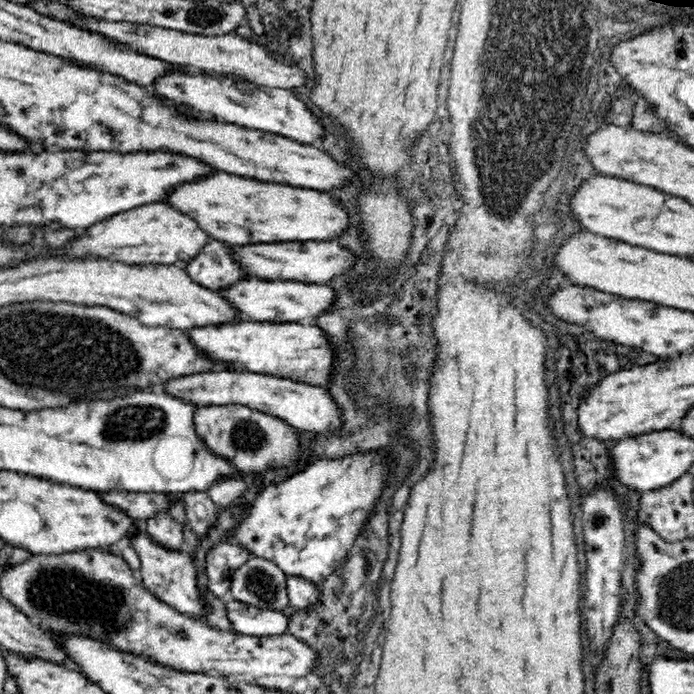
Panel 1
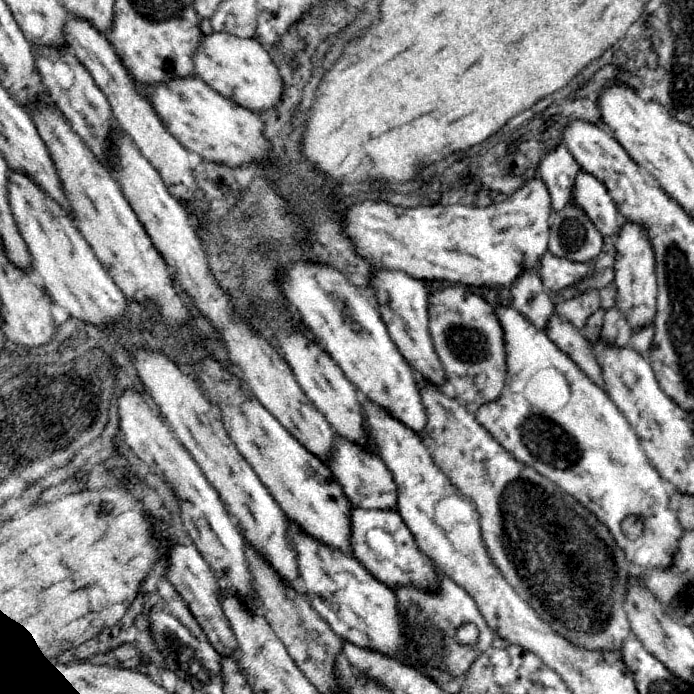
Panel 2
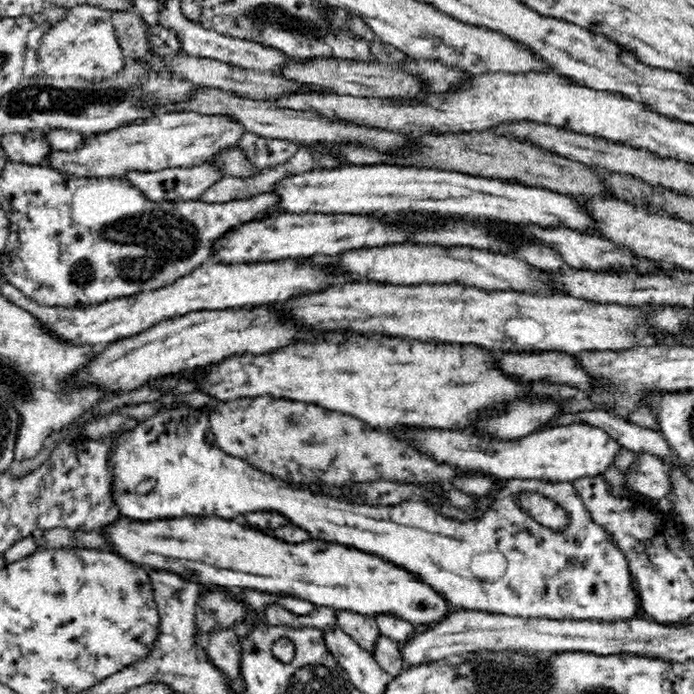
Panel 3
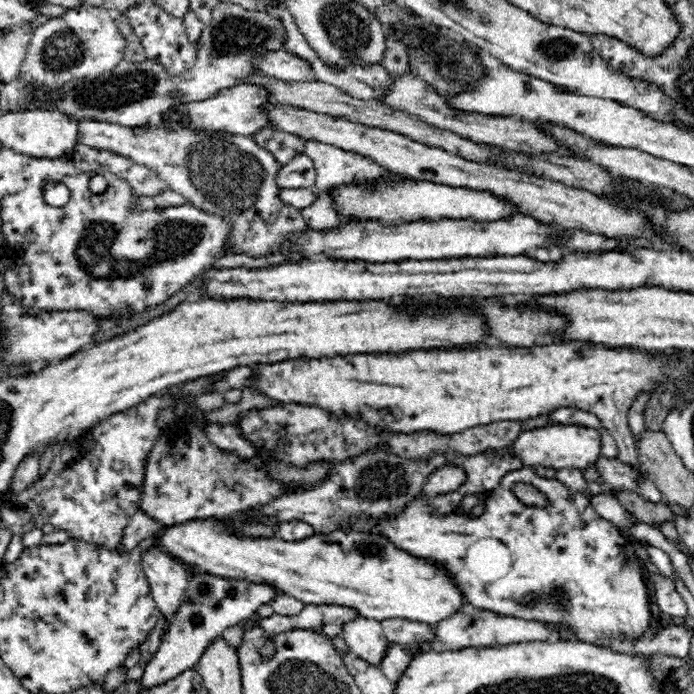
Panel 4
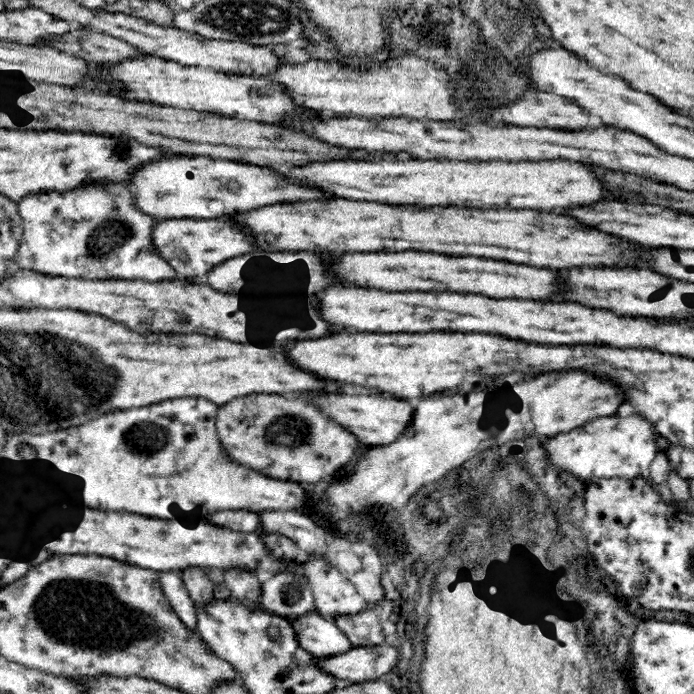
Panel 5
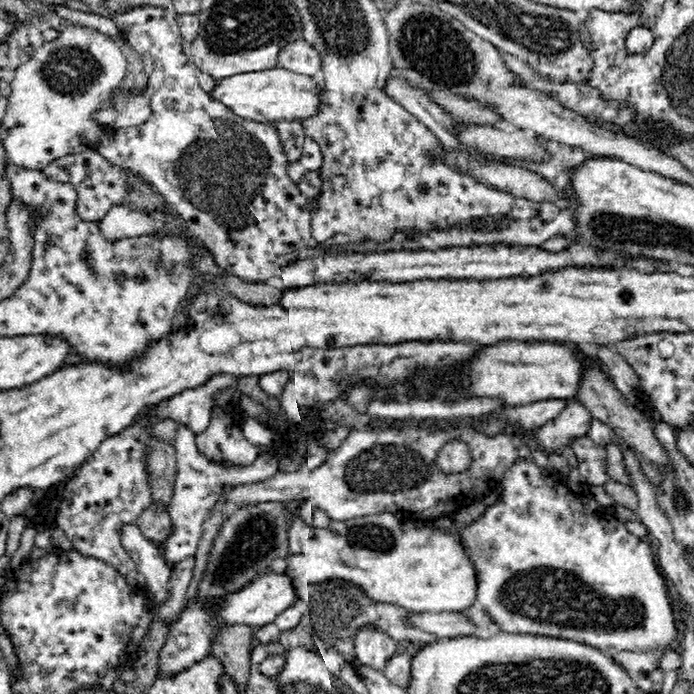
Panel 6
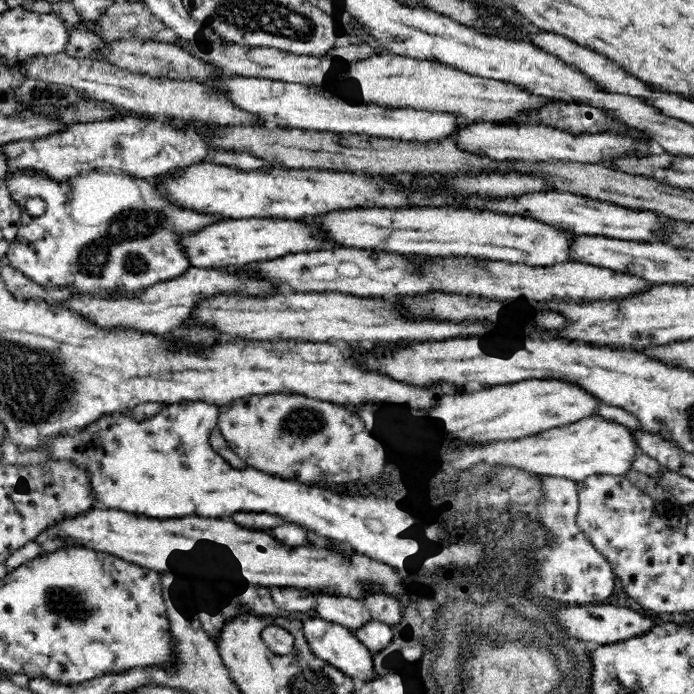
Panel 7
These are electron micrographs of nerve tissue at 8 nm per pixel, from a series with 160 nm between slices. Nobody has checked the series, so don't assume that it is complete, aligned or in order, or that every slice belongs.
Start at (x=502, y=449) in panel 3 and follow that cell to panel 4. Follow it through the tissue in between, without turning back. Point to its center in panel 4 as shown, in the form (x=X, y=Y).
(x=574, y=447)

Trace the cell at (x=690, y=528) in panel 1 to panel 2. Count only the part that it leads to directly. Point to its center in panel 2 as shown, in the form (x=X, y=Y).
(x=237, y=15)

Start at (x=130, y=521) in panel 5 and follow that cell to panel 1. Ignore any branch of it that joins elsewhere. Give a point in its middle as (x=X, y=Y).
(x=29, y=513)

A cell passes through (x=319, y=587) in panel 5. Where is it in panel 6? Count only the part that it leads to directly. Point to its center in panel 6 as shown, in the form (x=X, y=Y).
(x=373, y=649)

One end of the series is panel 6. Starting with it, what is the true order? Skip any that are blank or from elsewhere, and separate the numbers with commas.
6, 4, 3, 7, 5, 2, 1

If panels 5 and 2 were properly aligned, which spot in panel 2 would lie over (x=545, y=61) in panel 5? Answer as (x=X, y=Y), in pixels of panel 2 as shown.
(x=1, y=379)

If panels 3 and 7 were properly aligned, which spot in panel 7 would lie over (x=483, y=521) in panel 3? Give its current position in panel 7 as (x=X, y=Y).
(x=483, y=514)

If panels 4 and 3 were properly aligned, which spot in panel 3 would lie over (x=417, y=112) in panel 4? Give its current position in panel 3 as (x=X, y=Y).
(x=420, y=106)

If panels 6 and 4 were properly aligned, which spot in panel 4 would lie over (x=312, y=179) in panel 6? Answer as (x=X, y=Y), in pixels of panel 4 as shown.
(x=315, y=190)

